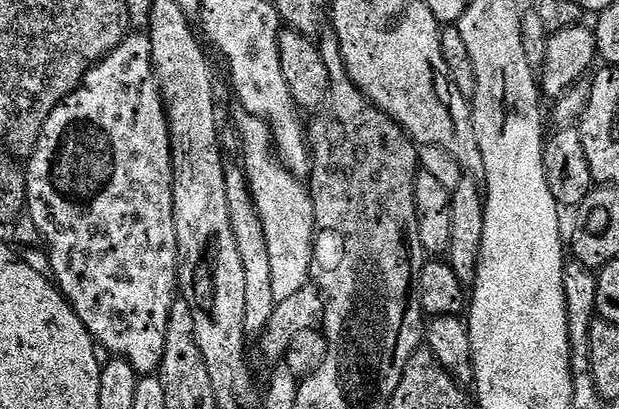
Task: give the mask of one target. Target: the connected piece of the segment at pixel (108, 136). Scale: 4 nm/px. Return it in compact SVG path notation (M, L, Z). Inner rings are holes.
M130 33L125 36L116 49L110 51L96 67L76 84L69 96L62 98L56 109L47 117L43 129L37 138L35 149L30 153L24 168L26 179L26 197L28 199L27 215L33 218L32 226L36 234L45 238L49 246L49 267L53 270L52 278L58 291L72 307L73 312L83 321L89 331L89 338L94 344L102 343L109 355L125 359L133 366L138 376L152 376L160 368L165 352L165 332L170 330L169 314L173 311L173 295L178 294L177 285L177 238L173 228L173 176L168 162L160 163L160 155L168 156L169 136L165 109L159 98L157 80L153 78L153 68L149 62L148 34Z

